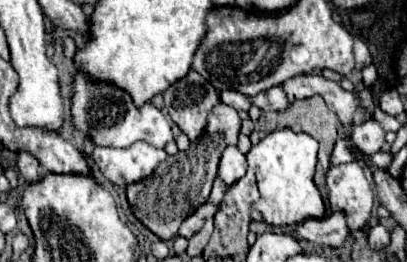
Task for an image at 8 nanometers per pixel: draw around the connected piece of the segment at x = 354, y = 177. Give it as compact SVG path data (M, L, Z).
M360 161L330 165L326 173L326 189L330 205L348 217L350 231L358 231L368 225L374 193Z

